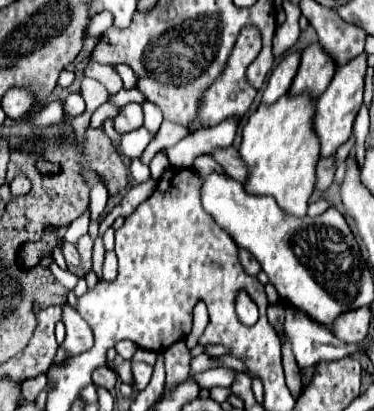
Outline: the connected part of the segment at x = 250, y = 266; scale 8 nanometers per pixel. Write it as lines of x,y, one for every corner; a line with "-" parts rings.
239,249
239,261
241,261
243,269
245,269
249,275
257,275
257,273
261,271
261,265
257,263
257,259
255,259
249,251
245,251
245,249

